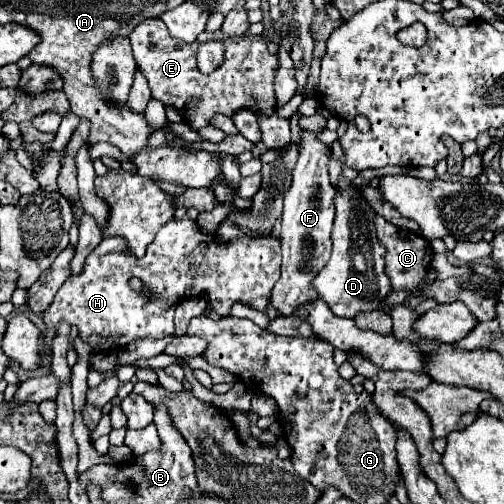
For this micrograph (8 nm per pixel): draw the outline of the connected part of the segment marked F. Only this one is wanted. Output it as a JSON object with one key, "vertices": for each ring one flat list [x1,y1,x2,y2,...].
{"vertices":[[305,132,301,136,301,144,299,144,299,160,297,166,293,170,293,182,289,192,285,194,285,210,283,210,283,232,279,236,279,240,283,238,283,270,281,270,281,278,277,280,271,298,273,298,273,306,277,308,277,312,281,314,293,314,293,310,301,304,301,302,309,302,315,300,317,294,313,294,313,288,309,286,311,280,325,268,325,264,331,258,331,226,333,226,333,218,335,218,335,188,329,182,329,174,327,174,327,152,329,146,321,144,317,140,317,136,313,132]]}

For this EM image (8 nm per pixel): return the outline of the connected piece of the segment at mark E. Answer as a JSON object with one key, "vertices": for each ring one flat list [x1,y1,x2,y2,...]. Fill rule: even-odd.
{"vertices":[[149,18,131,32,131,46,135,62,149,82,151,96,165,106,177,108,193,130,207,126,217,112,231,116,241,108,255,110,255,106,261,110,275,110,273,74,277,68,277,56,269,54,263,36,229,38,217,30,213,34,203,32,193,44,185,44,177,38,171,38,161,18],[211,38,225,44,225,60,211,74,203,74,197,68,195,54,199,44]]}

